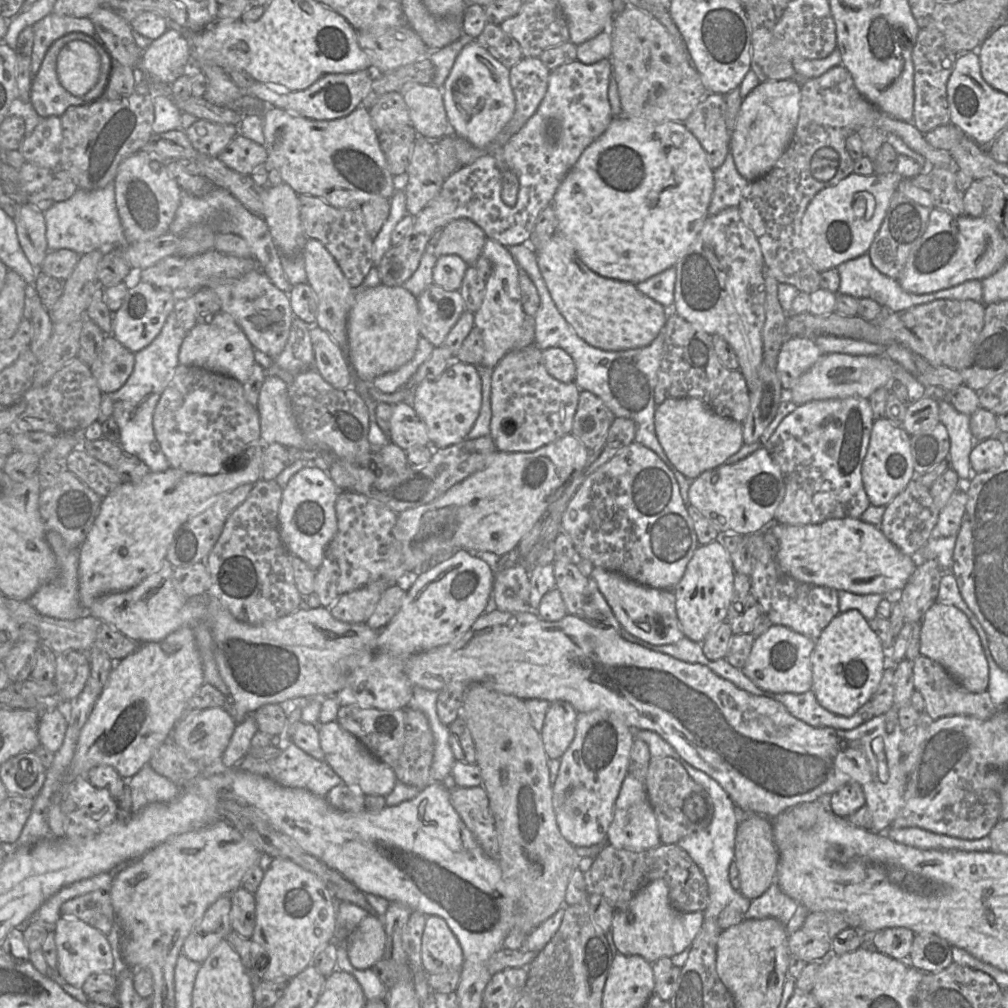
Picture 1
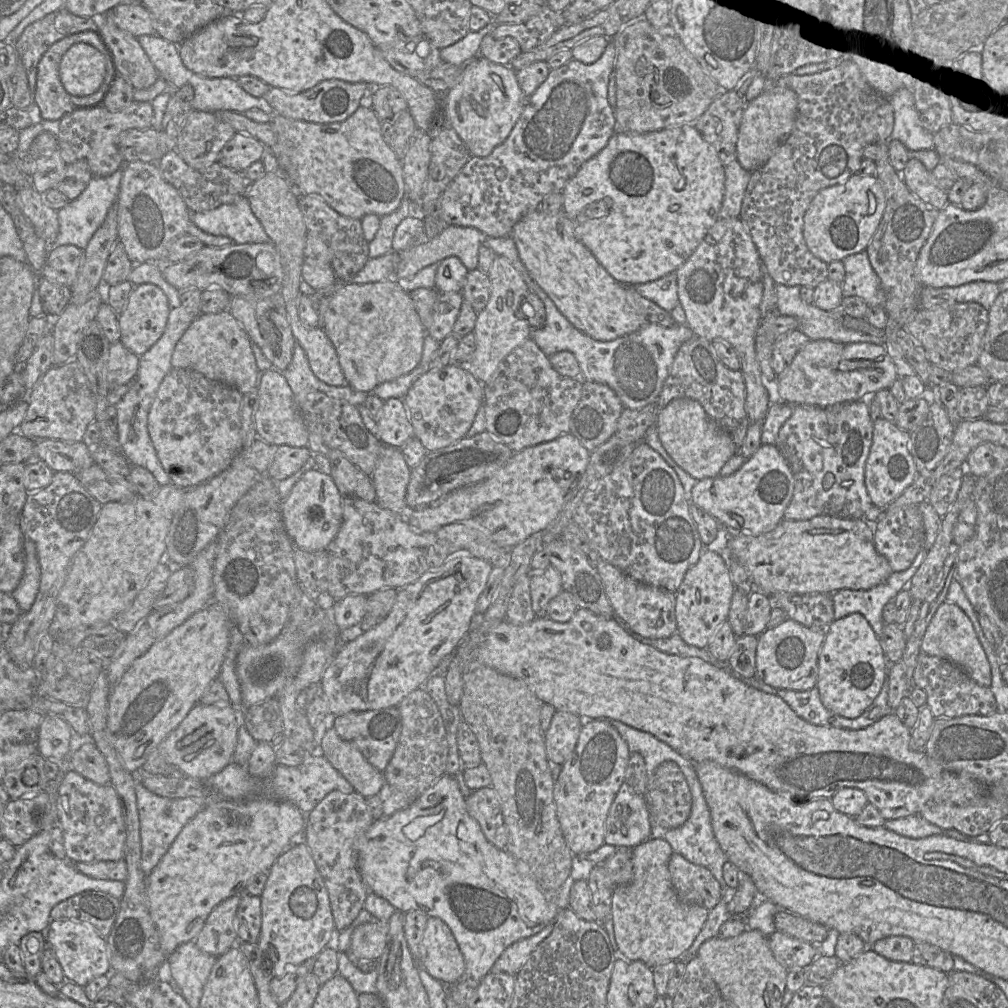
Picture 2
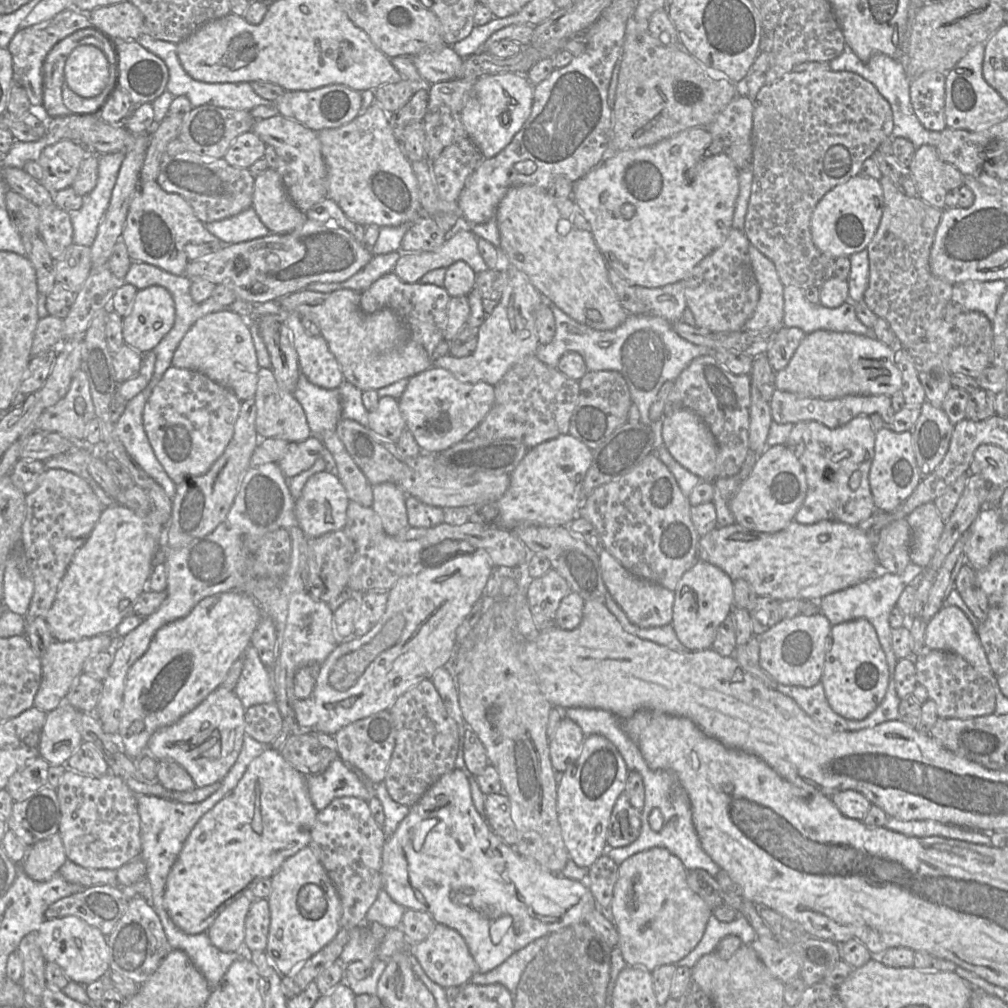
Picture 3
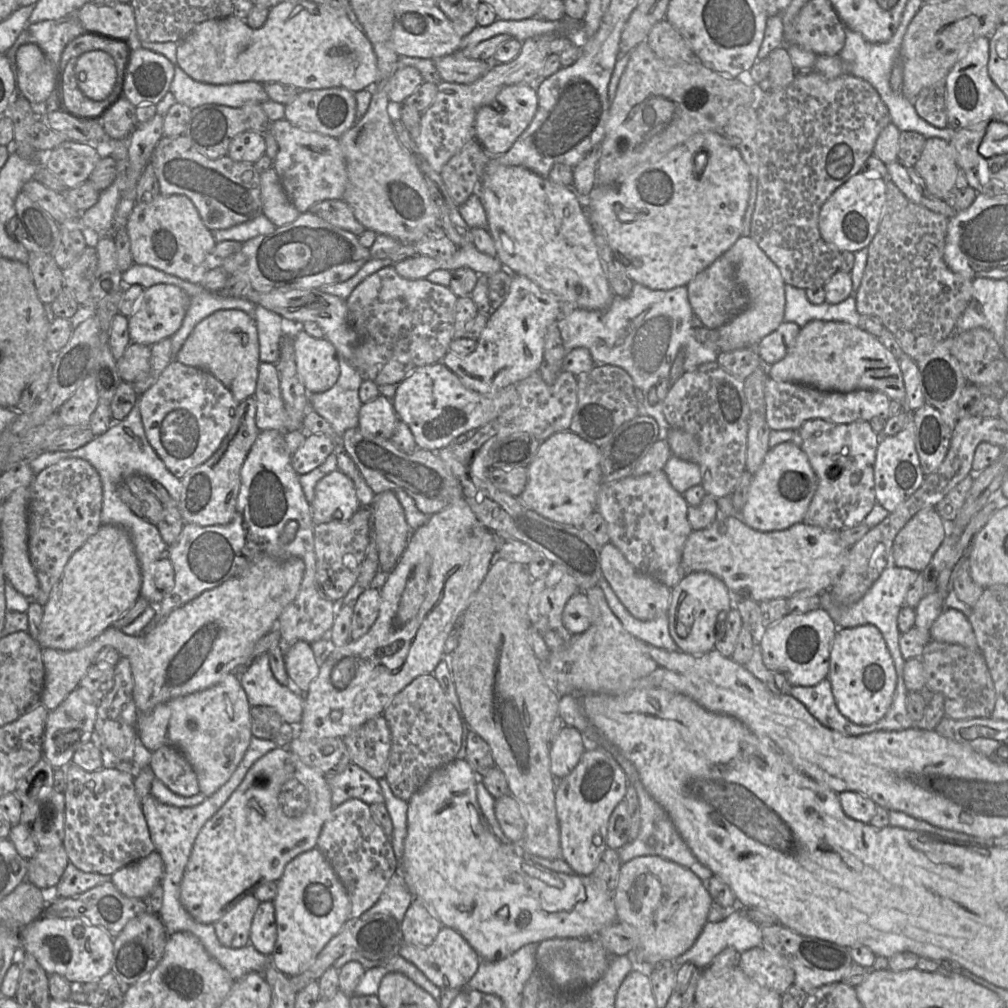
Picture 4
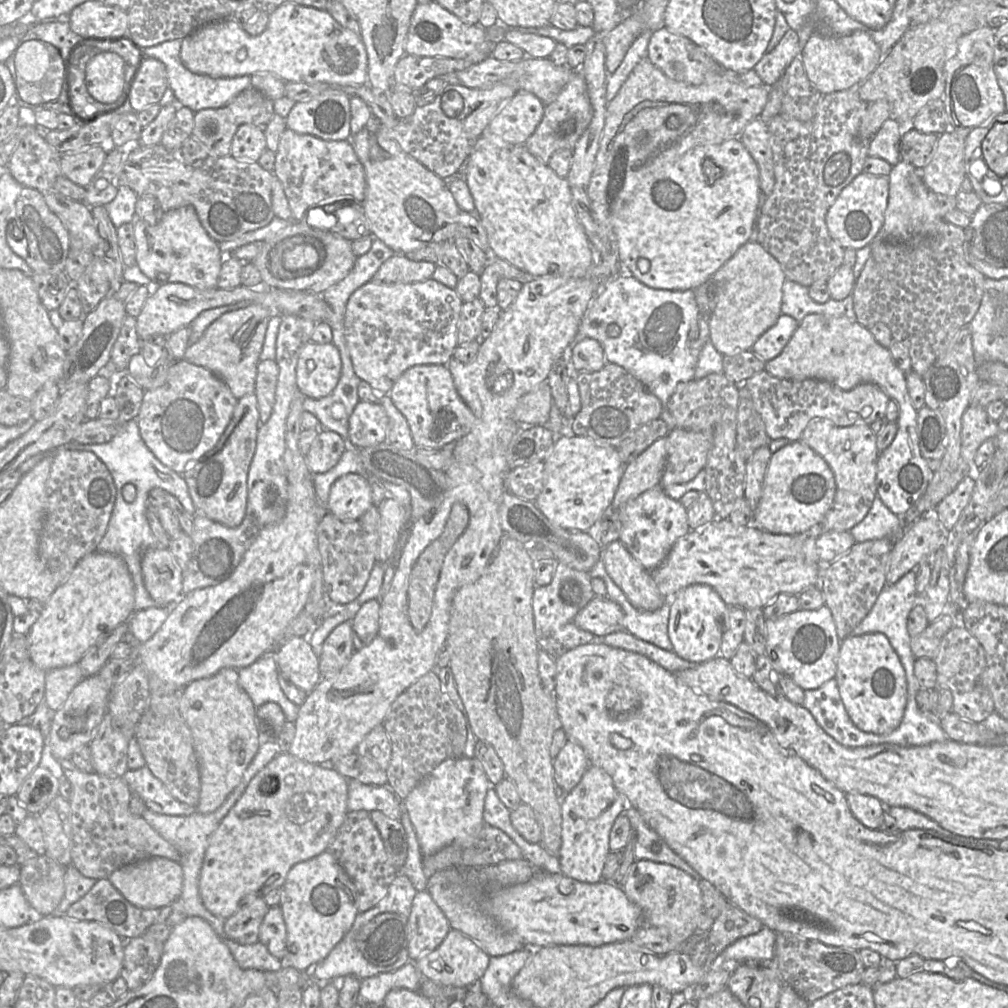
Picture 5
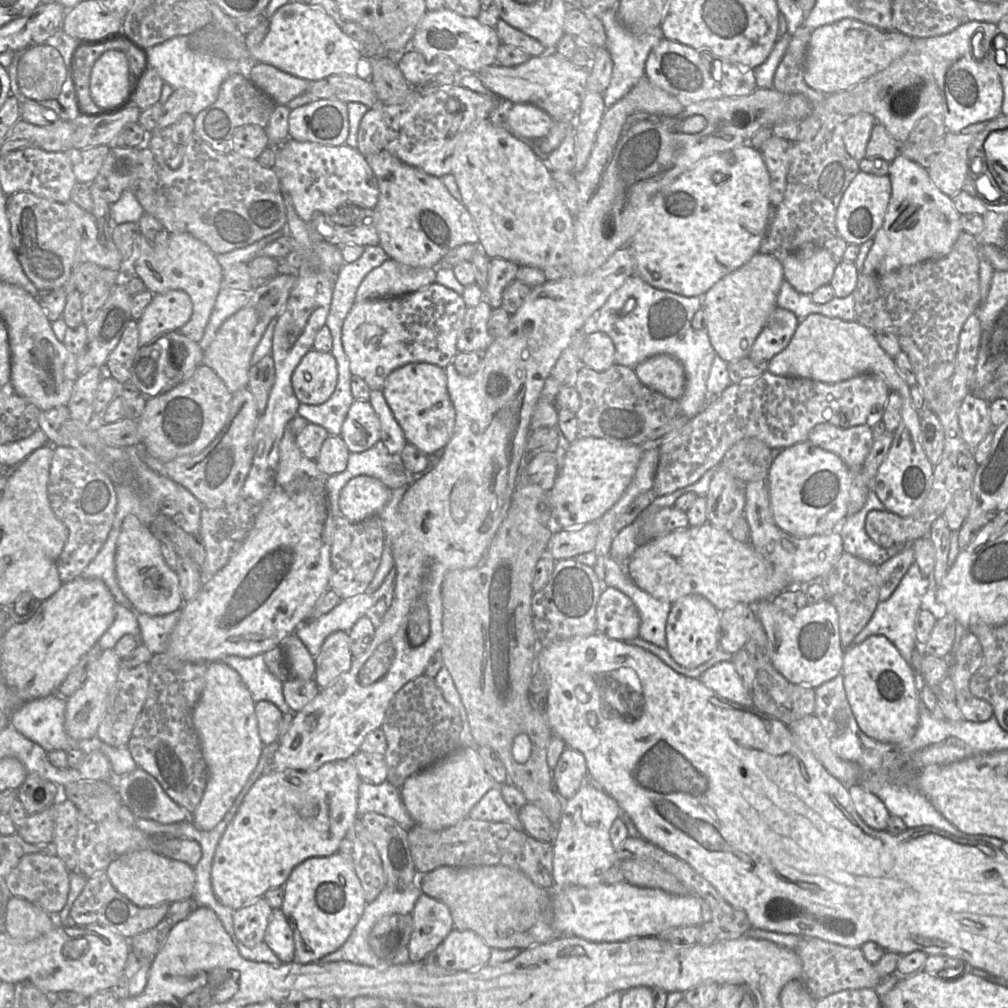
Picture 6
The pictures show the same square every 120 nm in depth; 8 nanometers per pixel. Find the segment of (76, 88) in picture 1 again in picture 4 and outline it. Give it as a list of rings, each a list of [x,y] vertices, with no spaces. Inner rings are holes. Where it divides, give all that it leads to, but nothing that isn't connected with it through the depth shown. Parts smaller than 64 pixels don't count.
[[[92,50],[77,58],[76,83],[83,95],[91,100],[102,101],[111,94],[116,73],[115,62],[105,51]]]

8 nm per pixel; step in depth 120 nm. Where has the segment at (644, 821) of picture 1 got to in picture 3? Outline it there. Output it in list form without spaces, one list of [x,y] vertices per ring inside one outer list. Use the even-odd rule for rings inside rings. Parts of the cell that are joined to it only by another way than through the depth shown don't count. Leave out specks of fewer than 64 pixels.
[[[623,792],[616,800],[607,829],[607,848],[624,847],[634,842],[641,830],[641,811],[635,809]]]

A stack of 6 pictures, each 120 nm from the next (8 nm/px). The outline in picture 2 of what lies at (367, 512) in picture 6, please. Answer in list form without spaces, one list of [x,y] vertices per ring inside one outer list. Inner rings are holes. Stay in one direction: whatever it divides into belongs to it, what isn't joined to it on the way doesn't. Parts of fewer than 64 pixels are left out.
[[[314,468],[301,476],[281,504],[286,532],[296,548],[307,551],[328,548],[342,524],[342,498],[330,475]]]

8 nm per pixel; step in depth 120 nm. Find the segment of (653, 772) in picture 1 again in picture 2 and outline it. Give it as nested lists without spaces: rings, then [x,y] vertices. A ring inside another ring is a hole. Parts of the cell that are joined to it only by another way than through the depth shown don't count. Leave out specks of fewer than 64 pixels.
[[[664,761],[653,771],[645,798],[651,812],[650,821],[664,829],[681,826],[691,813],[692,795],[674,761]]]

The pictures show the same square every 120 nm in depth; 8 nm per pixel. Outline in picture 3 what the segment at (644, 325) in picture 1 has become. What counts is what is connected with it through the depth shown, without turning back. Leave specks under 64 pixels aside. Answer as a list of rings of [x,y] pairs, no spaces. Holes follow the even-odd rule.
[[[520,185],[508,190],[499,203],[495,220],[500,234],[502,262],[523,272],[531,284],[550,303],[559,307],[577,322],[595,330],[616,329],[626,320],[624,310],[608,275],[608,265],[589,230],[575,226],[575,216],[583,214],[572,197],[554,198],[547,190],[534,185]]]

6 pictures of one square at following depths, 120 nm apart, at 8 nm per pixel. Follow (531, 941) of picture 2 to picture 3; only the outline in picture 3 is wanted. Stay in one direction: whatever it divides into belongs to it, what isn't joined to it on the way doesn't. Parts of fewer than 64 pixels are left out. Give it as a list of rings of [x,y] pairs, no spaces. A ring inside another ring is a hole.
[[[543,936],[532,941],[524,948],[513,953],[502,964],[486,973],[477,971],[471,977],[470,982],[478,985],[502,984],[508,989],[514,1001],[523,971],[528,963],[530,963],[546,945],[547,939],[548,936]]]

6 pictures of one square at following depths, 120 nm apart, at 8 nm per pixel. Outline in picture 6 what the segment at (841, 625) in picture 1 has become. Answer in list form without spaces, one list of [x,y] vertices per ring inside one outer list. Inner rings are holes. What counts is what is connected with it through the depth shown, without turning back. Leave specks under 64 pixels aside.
[[[871,635],[858,645],[845,648],[841,674],[850,708],[859,728],[870,738],[893,745],[908,743],[919,725],[920,691],[915,671],[884,635]]]

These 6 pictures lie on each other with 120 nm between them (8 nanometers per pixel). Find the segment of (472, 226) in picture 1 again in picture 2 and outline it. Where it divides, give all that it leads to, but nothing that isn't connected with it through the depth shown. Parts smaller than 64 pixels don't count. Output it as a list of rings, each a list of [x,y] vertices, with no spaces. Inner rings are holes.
[[[447,226],[438,236],[399,254],[395,273],[398,281],[408,281],[421,269],[456,256],[471,271],[478,269],[479,248],[483,234],[472,227]]]

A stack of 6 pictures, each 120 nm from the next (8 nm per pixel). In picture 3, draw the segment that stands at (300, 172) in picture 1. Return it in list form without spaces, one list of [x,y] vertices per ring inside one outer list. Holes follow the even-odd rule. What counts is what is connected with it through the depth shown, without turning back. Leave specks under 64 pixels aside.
[[[377,103],[350,123],[318,132],[322,155],[327,168],[328,197],[335,201],[352,221],[363,225],[397,226],[413,223],[422,215],[418,181],[411,162],[405,156],[401,143],[389,123],[389,114]]]

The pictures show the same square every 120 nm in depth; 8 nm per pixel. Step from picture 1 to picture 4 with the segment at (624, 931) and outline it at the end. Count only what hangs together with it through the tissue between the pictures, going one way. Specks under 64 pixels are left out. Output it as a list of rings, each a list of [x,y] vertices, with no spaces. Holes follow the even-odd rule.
[[[658,855],[638,856],[622,863],[613,899],[617,921],[632,926],[638,932],[639,945],[634,952],[634,960],[638,967],[653,967],[673,961],[691,948],[708,921],[708,913],[713,904],[705,882],[694,872]]]

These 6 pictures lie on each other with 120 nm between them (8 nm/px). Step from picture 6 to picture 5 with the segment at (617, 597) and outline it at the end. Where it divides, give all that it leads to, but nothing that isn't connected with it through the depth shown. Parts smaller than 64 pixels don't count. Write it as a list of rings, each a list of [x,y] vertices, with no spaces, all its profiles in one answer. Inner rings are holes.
[[[594,596],[574,618],[575,625],[595,636],[605,636],[624,630],[624,613],[608,597]]]

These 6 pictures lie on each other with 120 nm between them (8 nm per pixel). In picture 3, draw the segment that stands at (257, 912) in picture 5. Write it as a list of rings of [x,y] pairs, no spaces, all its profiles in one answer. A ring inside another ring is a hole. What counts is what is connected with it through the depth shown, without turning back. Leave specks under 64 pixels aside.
[[[249,894],[240,896],[220,912],[208,928],[211,943],[222,952],[243,951],[245,920],[253,900]]]

